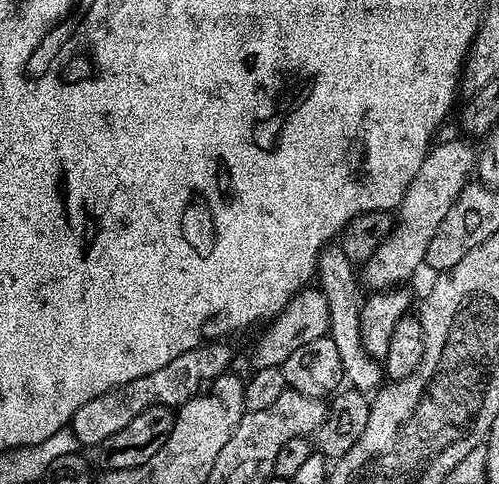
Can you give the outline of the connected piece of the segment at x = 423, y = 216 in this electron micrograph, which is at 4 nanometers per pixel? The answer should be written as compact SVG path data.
M460 139L447 140L444 144L436 143L428 151L425 162L421 162L417 178L407 184L407 193L399 203L391 233L366 264L362 265L361 280L366 287L368 284L368 289L382 290L402 285L418 268L424 267L425 250L433 234L437 234L437 226L441 226L445 214L449 214L453 202L461 190L467 187L476 171L476 149L471 149L466 139Z

